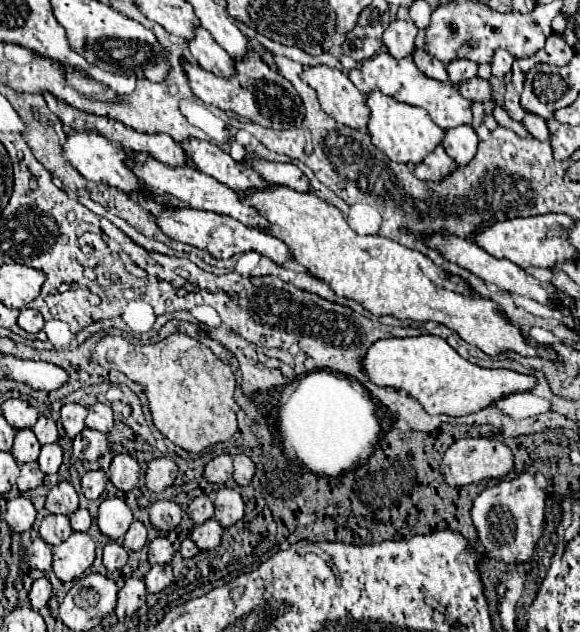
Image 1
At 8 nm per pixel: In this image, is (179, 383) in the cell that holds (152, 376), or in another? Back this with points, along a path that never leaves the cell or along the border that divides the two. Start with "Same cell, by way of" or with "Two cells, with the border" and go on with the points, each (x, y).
Same cell, by way of (167, 371)

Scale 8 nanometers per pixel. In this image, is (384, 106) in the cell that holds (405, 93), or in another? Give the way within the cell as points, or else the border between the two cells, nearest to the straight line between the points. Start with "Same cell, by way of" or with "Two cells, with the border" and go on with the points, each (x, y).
Two cells, with the border (366, 96), (368, 93), (372, 93), (372, 91), (380, 90), (380, 93), (392, 97), (392, 99), (400, 103), (421, 107), (427, 111)

